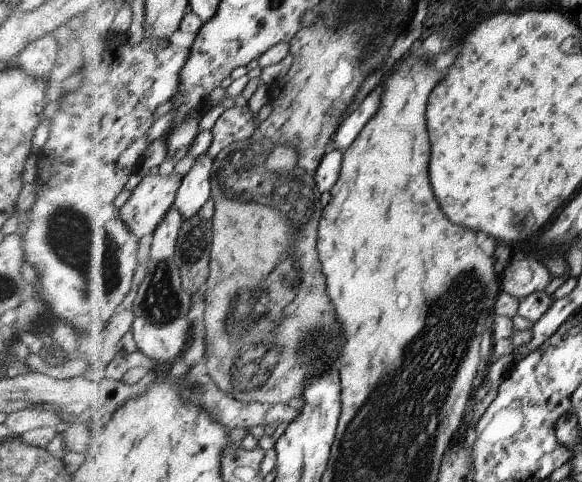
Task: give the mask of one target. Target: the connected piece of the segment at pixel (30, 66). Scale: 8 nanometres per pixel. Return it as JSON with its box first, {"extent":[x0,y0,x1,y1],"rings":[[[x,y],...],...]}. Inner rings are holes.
{"extent":[17,34,58,77],"rings":[[[53,34],[33,40],[20,54],[17,67],[31,77],[50,77],[58,56],[58,41]]]}

